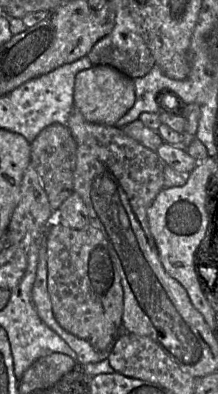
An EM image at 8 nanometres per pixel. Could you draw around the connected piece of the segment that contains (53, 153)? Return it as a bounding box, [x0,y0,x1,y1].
[30,123,76,211]

